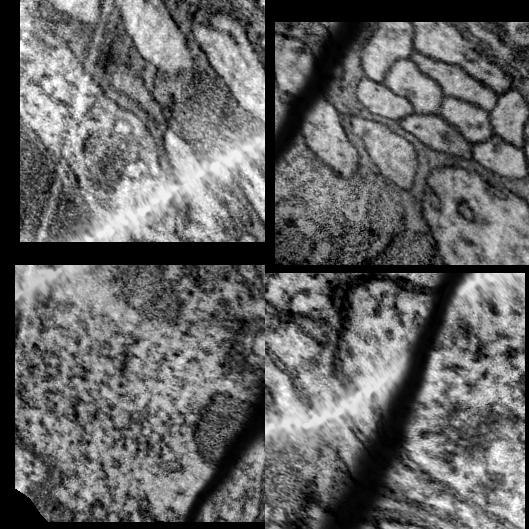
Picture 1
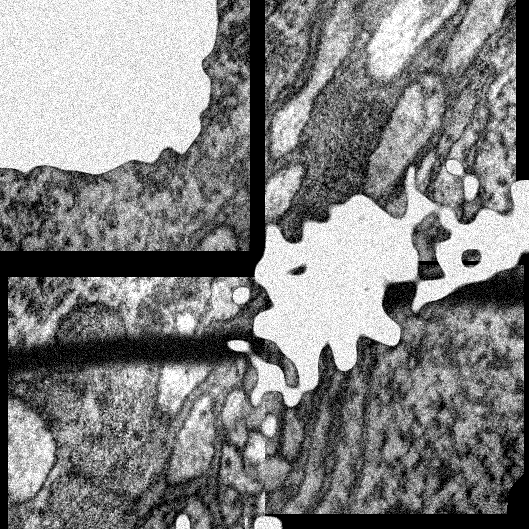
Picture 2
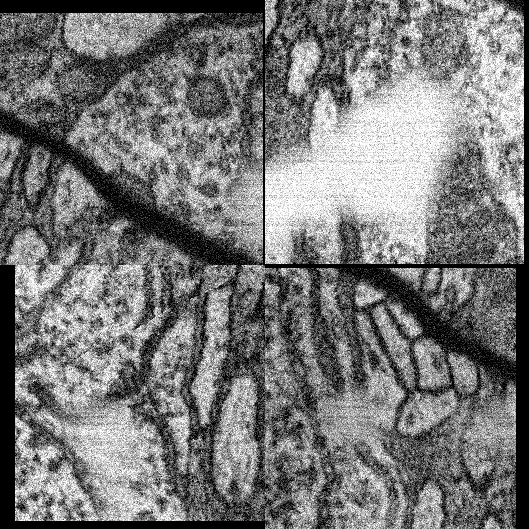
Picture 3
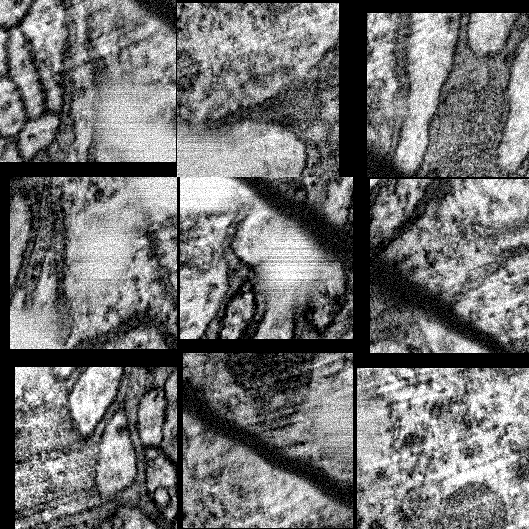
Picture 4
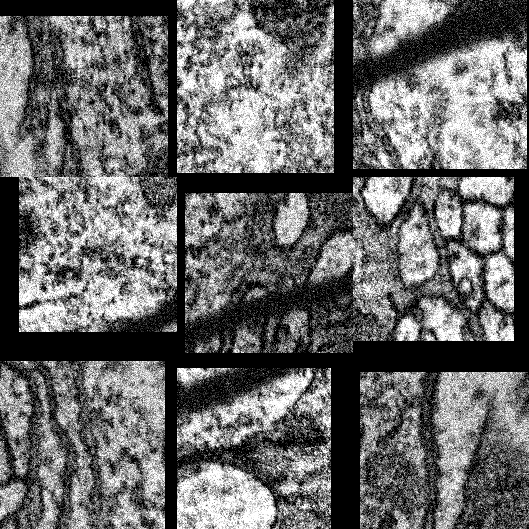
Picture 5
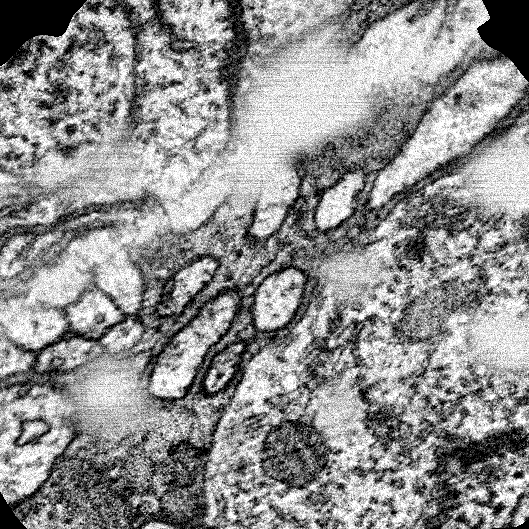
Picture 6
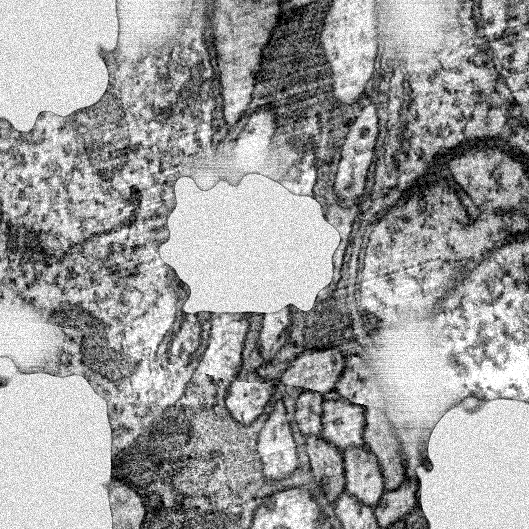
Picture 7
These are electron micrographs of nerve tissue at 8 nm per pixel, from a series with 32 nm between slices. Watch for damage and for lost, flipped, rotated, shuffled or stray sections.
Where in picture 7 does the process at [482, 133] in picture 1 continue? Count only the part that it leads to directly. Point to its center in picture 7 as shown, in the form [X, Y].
[363, 483]

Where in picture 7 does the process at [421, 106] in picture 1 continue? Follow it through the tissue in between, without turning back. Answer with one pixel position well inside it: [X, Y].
[343, 424]

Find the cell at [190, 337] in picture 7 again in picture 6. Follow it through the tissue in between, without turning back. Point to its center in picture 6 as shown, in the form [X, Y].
[221, 371]

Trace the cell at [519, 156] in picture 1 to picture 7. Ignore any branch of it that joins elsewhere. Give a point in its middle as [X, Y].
[359, 523]

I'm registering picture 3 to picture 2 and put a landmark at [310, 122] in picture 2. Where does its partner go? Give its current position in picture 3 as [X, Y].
[305, 130]

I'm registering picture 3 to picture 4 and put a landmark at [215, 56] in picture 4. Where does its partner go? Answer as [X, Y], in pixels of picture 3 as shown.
[172, 116]

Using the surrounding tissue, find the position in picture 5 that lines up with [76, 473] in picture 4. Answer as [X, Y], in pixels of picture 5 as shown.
[375, 267]

